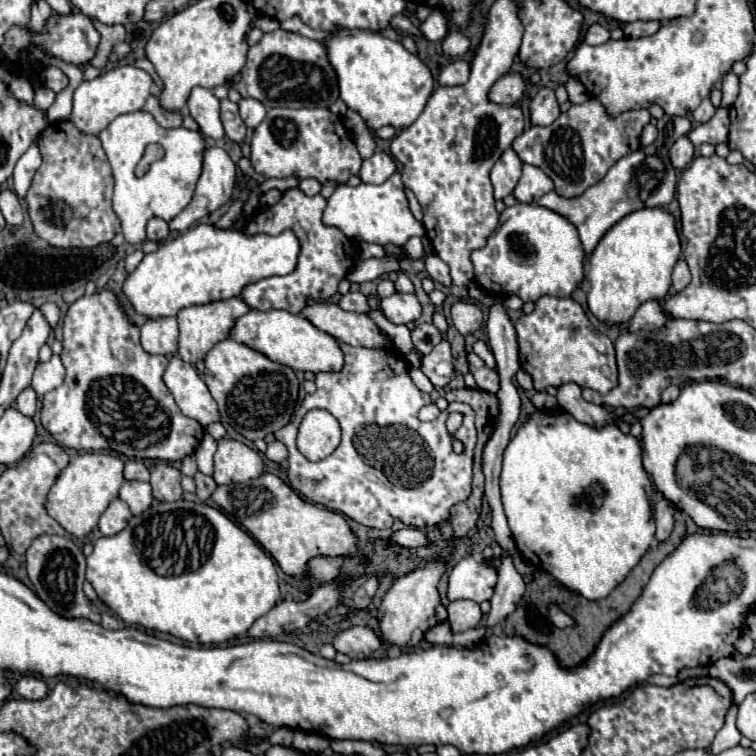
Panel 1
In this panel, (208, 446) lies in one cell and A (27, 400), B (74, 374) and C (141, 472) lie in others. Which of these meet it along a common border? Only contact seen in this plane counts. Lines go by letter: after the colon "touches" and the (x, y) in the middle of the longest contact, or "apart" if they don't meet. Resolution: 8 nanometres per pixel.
A: apart
B: touches (199, 443)
C: apart

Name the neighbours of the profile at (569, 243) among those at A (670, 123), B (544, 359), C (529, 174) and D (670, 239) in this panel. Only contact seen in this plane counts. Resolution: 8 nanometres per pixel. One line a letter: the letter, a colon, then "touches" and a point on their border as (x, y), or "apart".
A: touches (569, 221)
B: touches (554, 296)
C: touches (525, 202)
D: touches (585, 268)

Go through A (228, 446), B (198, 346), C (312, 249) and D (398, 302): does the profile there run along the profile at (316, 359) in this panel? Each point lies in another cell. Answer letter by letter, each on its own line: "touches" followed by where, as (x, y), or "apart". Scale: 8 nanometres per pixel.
A: apart
B: touches (237, 319)
C: touches (277, 309)
D: apart

